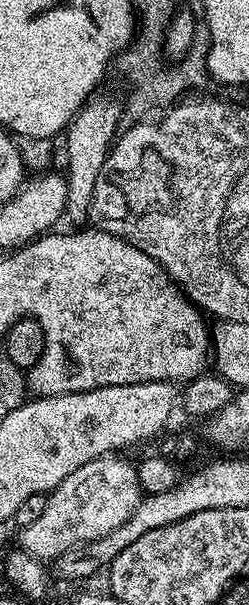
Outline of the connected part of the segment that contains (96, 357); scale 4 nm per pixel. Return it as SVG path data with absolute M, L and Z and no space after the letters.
M106 231L106 239L70 239L70 271L58 271L58 299L54 299L54 303L38 303L38 311L42 311L42 320L40 325L44 329L44 353L40 357L40 361L36 361L36 365L29 368L28 371L28 387L35 396L47 399L48 397L56 397L57 395L75 395L76 393L84 393L85 391L95 391L96 389L104 389L105 387L115 387L116 385L132 385L133 383L165 383L167 381L189 381L195 379L196 376L203 374L208 367L208 323L204 318L203 312L199 310L194 303L180 290L177 283L170 278L169 275L163 271L160 264L152 258L148 253L144 253L138 247L135 247L133 243L128 242L126 239L116 237L112 233Z

